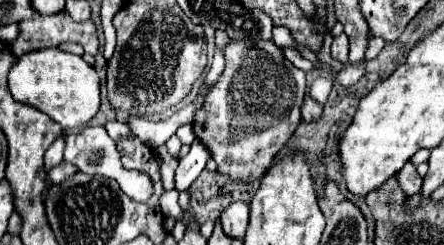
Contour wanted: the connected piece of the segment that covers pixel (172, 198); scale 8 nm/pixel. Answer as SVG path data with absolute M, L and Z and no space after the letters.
M170 189L160 197L160 207L166 217L174 217L174 221L182 221L184 211L178 205L178 191L176 189Z

